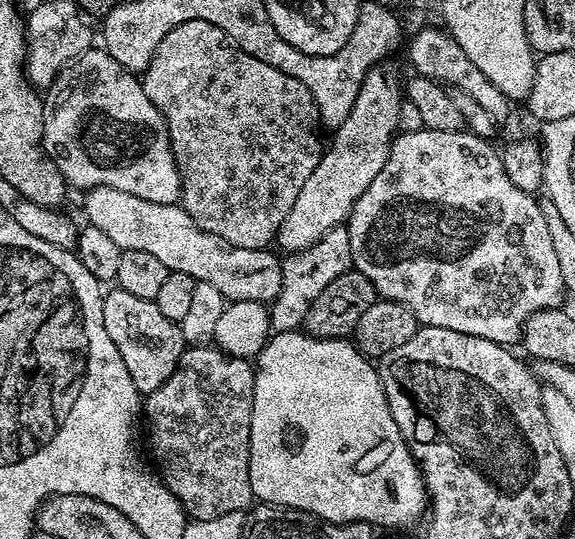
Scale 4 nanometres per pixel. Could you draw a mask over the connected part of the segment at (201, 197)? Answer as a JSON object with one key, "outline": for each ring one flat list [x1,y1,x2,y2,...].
{"outline":[[205,19,186,21,173,27,173,31,166,33,161,39,157,51,153,51,153,59,149,63,149,67,143,70,141,80,149,103,153,103,153,107,157,107,157,111,161,111,167,124,173,159,177,163,179,172,181,204,185,212,193,219,193,223,197,223,197,227,217,235,226,245,236,245,246,249,268,248,278,238,281,223,285,219,285,215,289,215,289,211,297,199,297,194,301,192,301,187,305,187,305,179,309,179,309,175,313,175,313,167,317,167,317,163,323,158,325,145,324,142,319,142,321,122,309,87,305,87,305,83,293,79,293,75,285,75,285,71,277,71,277,67,269,67,269,63,261,63,261,59,253,59,253,55,238,49,234,40,227,37,225,31,221,31,221,27,217,27]]}

